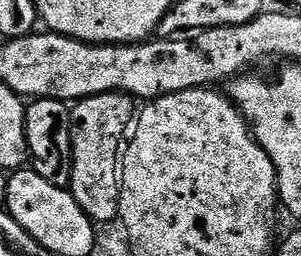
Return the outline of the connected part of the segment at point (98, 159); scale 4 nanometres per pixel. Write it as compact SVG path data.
M118 91L78 100L71 107L71 186L69 190L77 205L81 205L83 212L96 224L113 223L119 219L121 148L124 146L125 136L136 115L136 100Z

